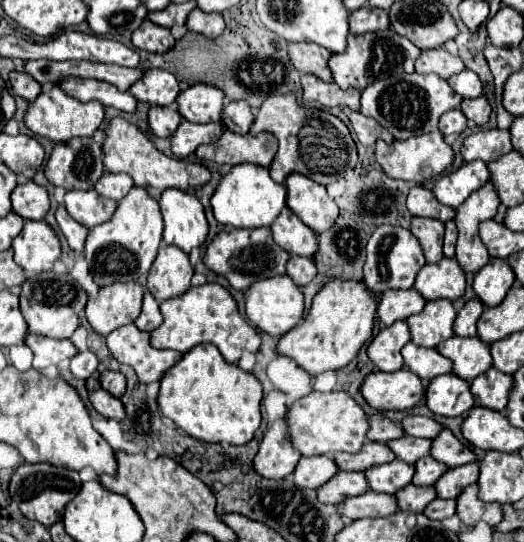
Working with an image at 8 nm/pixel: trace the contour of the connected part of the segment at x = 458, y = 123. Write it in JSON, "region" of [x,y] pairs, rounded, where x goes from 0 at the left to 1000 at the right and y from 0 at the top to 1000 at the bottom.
{"region":[[[863,201],[840,216],[840,242],[844,249],[882,245],[889,238],[889,216],[878,201]]]}

